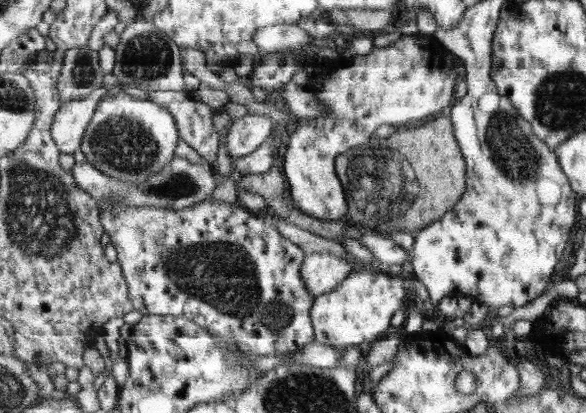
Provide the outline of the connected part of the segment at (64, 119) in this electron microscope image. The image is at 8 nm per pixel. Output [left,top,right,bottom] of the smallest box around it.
[52,88,109,154]

